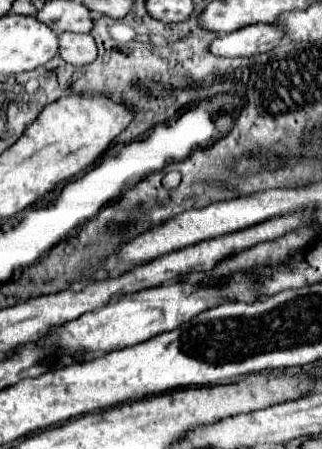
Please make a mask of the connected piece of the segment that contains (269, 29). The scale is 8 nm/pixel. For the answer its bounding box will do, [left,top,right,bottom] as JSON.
[209,24,283,56]

